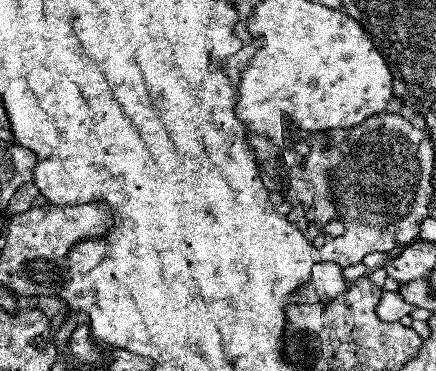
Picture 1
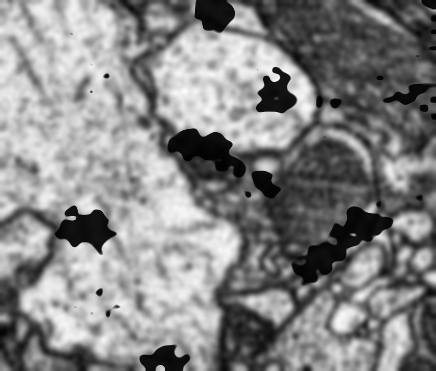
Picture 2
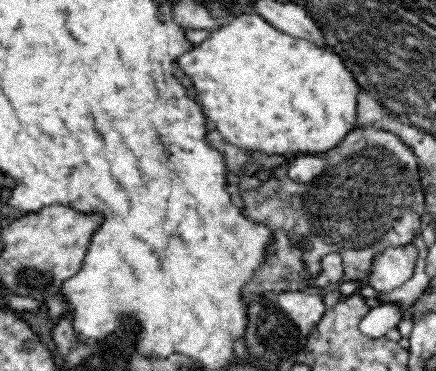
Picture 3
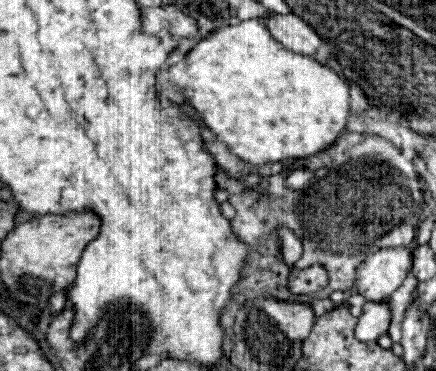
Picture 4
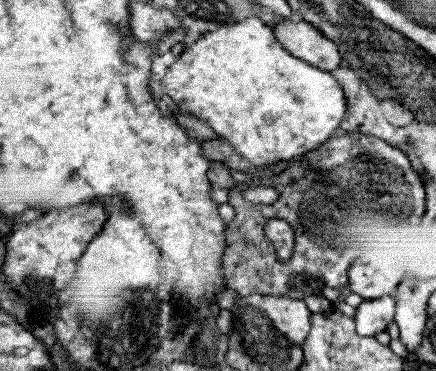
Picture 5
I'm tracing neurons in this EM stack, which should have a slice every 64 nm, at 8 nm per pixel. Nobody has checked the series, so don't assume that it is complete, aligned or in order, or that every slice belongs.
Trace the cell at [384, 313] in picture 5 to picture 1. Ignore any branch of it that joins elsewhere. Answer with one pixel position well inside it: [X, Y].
[392, 308]

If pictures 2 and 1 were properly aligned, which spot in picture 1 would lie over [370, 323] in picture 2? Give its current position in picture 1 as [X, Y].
[410, 312]

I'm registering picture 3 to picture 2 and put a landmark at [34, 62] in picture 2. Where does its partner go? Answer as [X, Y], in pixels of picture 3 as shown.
[82, 53]

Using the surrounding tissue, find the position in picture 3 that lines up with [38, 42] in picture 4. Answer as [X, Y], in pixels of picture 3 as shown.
[42, 35]

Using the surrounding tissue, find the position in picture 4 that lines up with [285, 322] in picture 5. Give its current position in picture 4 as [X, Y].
[285, 322]

